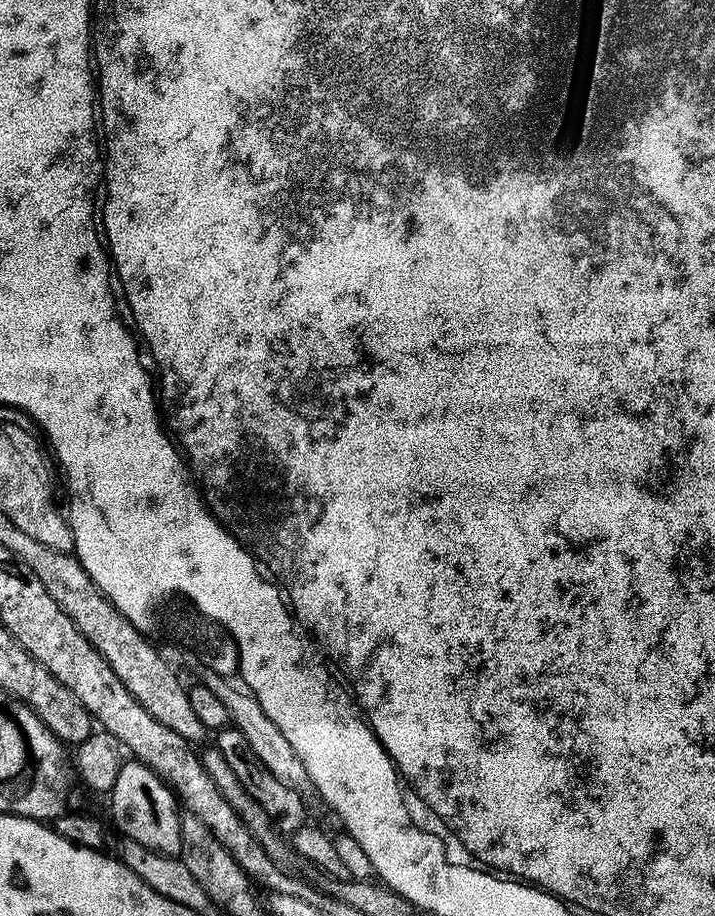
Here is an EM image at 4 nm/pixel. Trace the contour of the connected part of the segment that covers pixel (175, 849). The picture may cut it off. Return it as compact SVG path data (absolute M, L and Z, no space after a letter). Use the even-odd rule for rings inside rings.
M139 762L131 763L121 763L110 793L112 816L117 826L129 840L142 842L142 846L167 856L180 856L184 847L184 835L180 825L182 812L176 796L152 769Z

